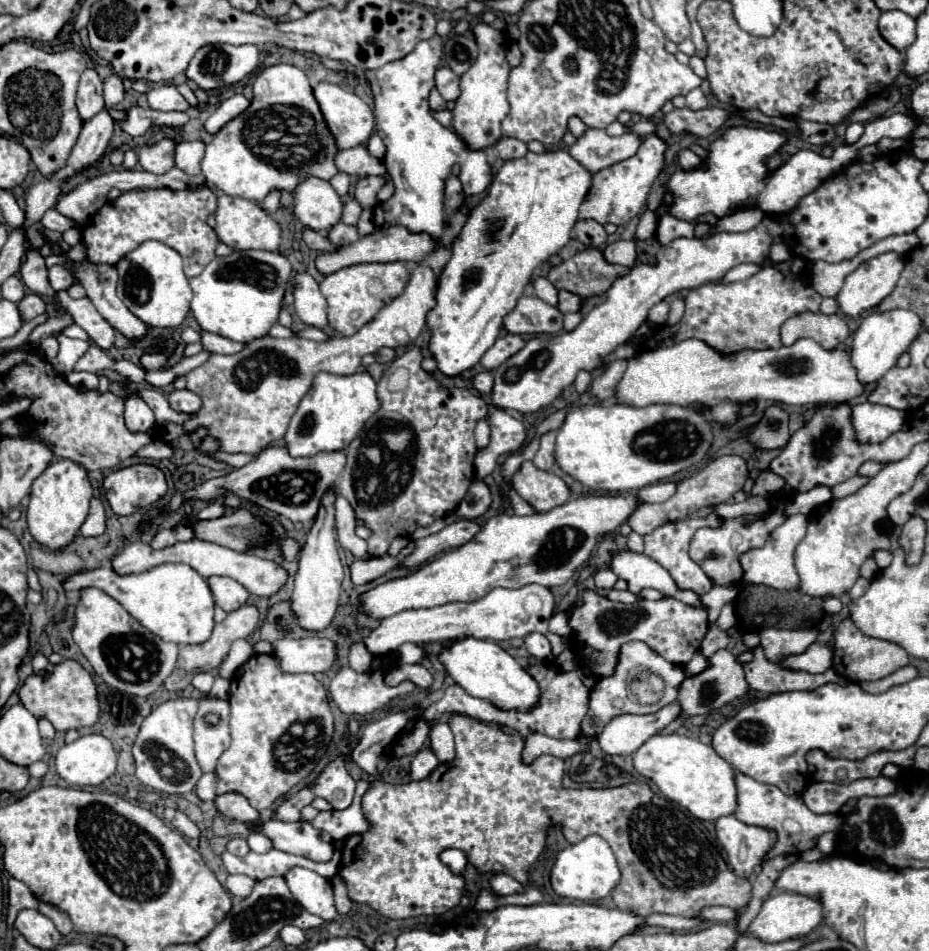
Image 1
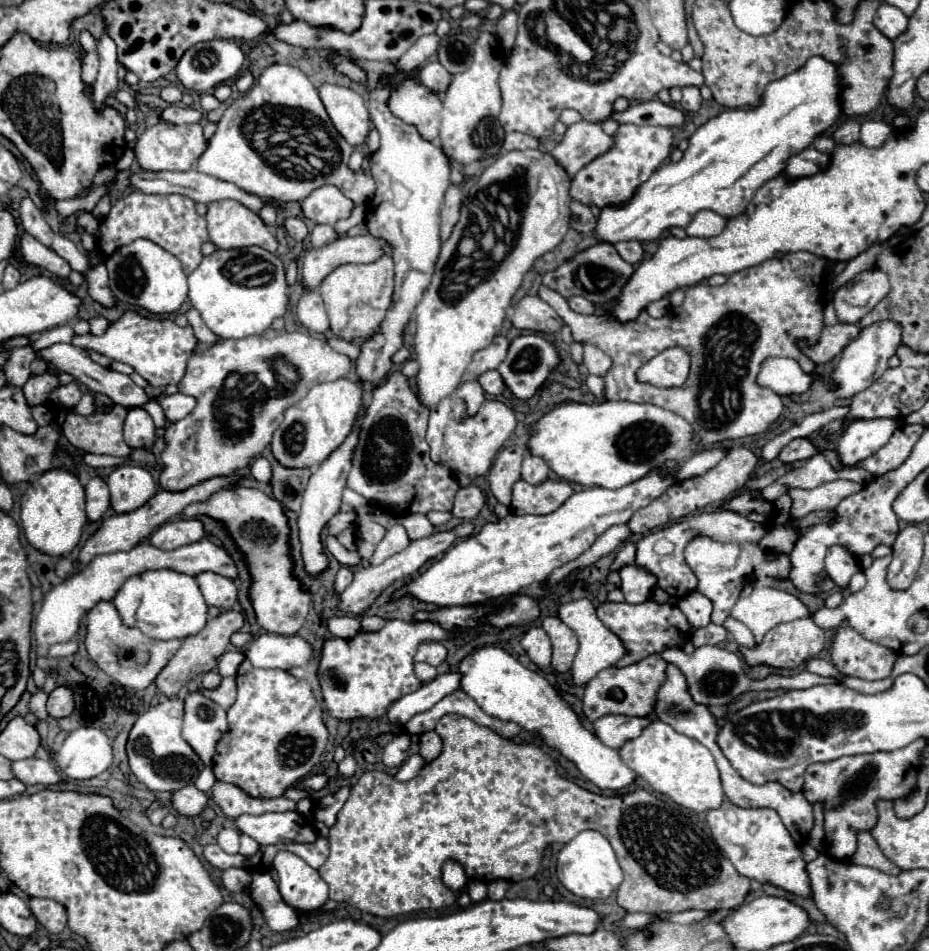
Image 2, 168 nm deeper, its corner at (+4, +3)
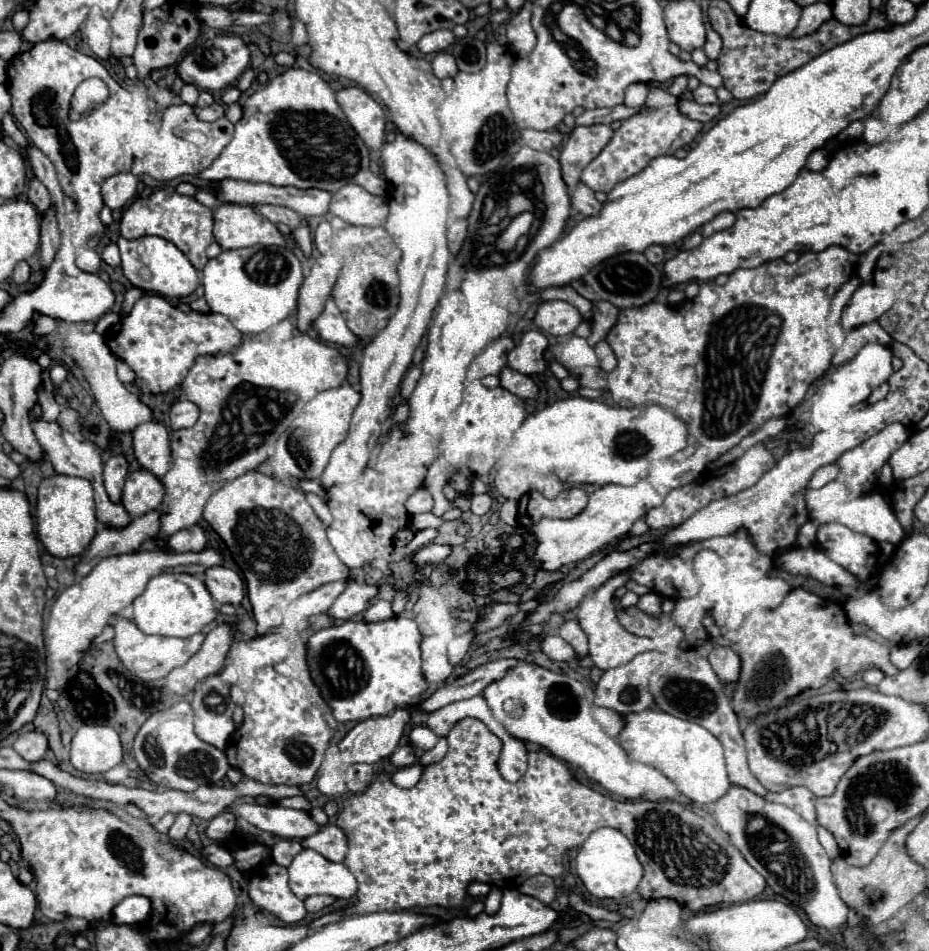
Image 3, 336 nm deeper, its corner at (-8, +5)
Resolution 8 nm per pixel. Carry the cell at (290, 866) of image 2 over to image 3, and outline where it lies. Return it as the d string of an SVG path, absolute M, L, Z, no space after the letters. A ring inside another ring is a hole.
M302 849L288 867L290 889L296 897L332 895L336 899L350 899L356 893L354 875L342 865L324 859L312 849Z

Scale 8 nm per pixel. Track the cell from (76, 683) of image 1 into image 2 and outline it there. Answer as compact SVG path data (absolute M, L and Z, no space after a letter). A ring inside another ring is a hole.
M58 687L48 695L48 713L56 719L68 717L74 711L74 695L68 687Z

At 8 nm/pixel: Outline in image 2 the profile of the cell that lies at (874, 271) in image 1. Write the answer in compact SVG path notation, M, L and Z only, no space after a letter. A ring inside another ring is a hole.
M878 269L862 271L854 281L842 285L834 295L836 317L842 323L858 323L868 315L890 291L886 273Z

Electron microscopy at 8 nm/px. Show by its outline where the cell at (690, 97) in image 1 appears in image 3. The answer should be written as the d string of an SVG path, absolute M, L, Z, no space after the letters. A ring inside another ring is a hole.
M700 85L694 93L692 93L694 101L696 103L702 103L702 105L710 105L710 103L718 103L718 97L716 97L716 91L712 87L706 87L706 85Z

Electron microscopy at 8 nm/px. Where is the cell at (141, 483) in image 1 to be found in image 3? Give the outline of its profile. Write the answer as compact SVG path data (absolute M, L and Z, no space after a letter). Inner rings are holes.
M144 469L128 473L122 493L122 505L130 515L144 515L156 509L162 503L162 497L164 483L156 475Z

